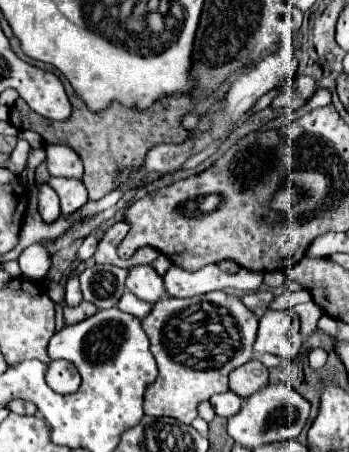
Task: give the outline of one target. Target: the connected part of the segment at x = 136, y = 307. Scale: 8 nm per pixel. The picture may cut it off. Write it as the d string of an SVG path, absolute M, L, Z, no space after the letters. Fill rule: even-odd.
M126 292L118 302L120 310L124 310L128 314L134 314L138 318L144 318L150 312L150 306L152 306L150 302L142 302L140 298L134 298L134 294L130 294L130 292Z

